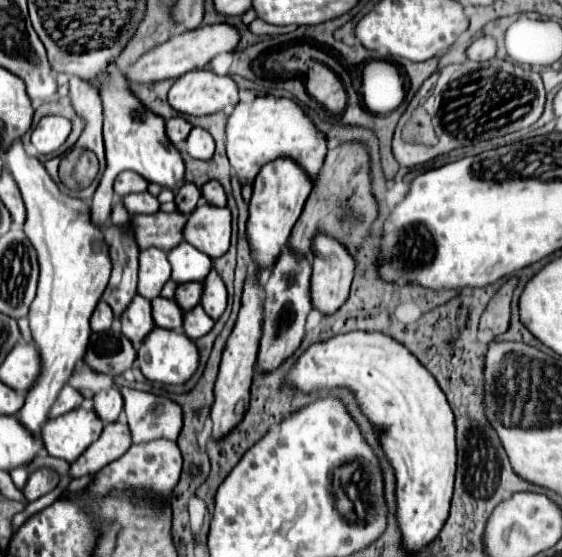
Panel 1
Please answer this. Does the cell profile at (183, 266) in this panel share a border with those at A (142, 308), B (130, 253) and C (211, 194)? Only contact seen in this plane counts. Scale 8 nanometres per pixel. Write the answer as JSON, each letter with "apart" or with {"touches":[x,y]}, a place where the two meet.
{"A":"apart","B":"apart","C":"apart"}

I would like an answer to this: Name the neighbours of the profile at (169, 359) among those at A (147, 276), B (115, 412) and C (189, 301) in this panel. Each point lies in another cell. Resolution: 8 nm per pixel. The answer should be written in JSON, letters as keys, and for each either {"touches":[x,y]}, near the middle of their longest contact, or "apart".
{"A":"apart","B":"apart","C":"apart"}

